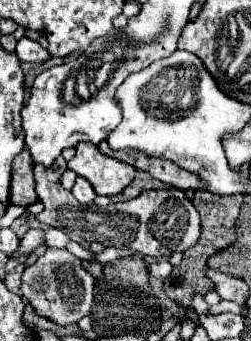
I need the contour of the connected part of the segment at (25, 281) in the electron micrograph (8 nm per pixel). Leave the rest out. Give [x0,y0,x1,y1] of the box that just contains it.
[20,247,94,325]

